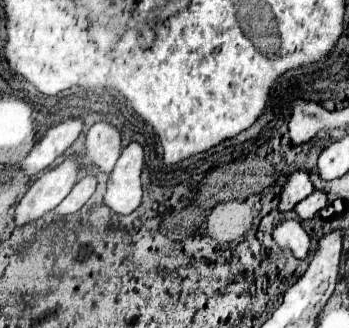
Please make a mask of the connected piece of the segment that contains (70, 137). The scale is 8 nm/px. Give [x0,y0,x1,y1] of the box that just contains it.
[20,116,84,176]

